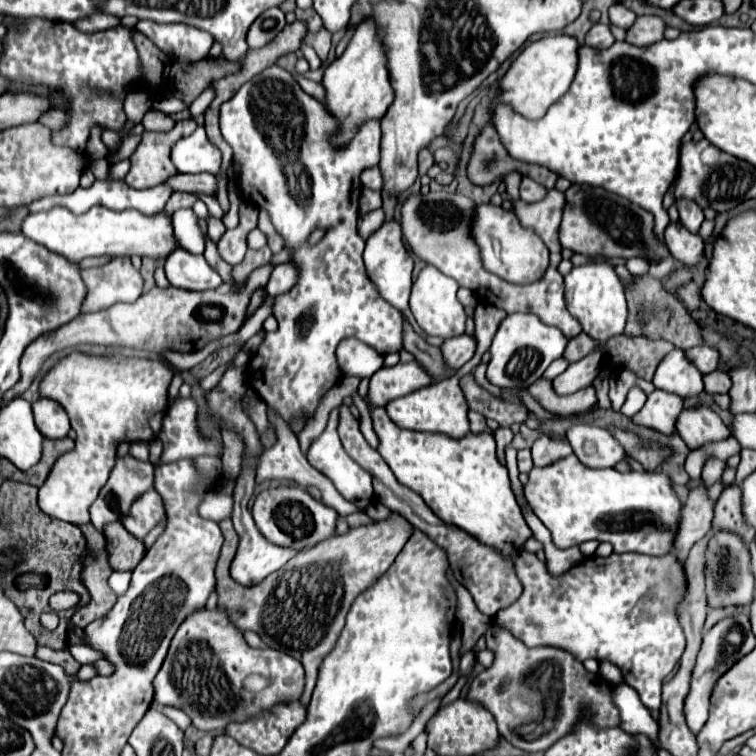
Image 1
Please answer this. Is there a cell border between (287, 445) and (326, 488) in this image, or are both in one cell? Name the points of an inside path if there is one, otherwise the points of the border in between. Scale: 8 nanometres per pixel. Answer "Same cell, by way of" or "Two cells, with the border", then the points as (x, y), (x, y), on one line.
Same cell, by way of (303, 470)

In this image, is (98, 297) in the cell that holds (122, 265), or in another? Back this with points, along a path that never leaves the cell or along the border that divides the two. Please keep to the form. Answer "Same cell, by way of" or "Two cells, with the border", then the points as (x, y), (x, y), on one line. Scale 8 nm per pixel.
Same cell, by way of (114, 281)

